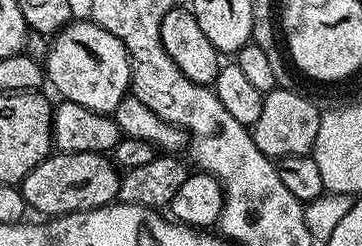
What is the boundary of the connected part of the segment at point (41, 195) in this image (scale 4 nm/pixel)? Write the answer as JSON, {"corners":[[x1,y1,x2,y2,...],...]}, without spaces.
{"corners":[[58,152,57,154,51,154,47,156,44,162,40,162,31,172,29,172,26,177,22,180,20,185,20,191,22,197,26,199,27,209,33,210,34,208,38,212,43,212,41,215,46,218,53,218,55,216,67,216,73,212,87,212,93,208,99,208,105,204,112,204,118,200,118,191,122,185,122,176,120,175,119,169,116,167,113,159,109,155,103,154,101,152]]}

